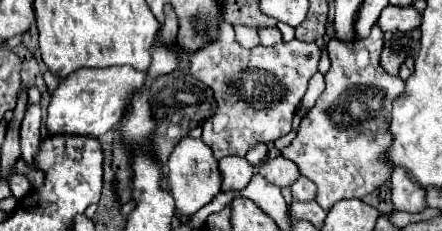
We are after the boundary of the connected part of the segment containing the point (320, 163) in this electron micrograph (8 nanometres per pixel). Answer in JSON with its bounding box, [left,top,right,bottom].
[282,25,404,211]

